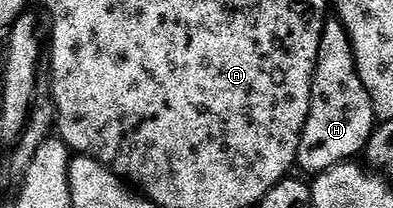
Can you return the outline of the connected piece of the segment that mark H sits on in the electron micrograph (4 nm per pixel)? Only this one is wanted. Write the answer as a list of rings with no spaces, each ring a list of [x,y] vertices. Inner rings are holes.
[[[327,20],[320,35],[320,51],[312,79],[310,114],[300,139],[297,168],[317,175],[337,165],[345,165],[365,150],[376,128],[374,104],[358,74],[354,48],[341,21]]]

